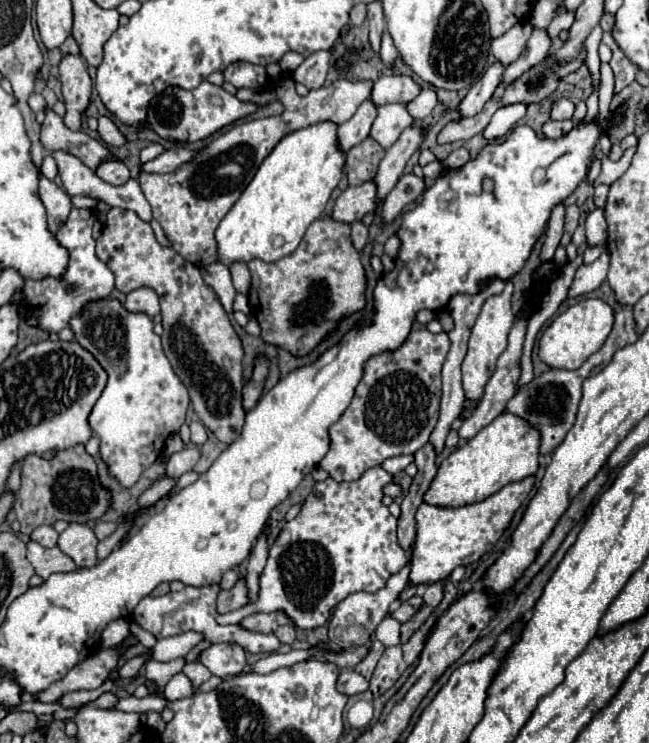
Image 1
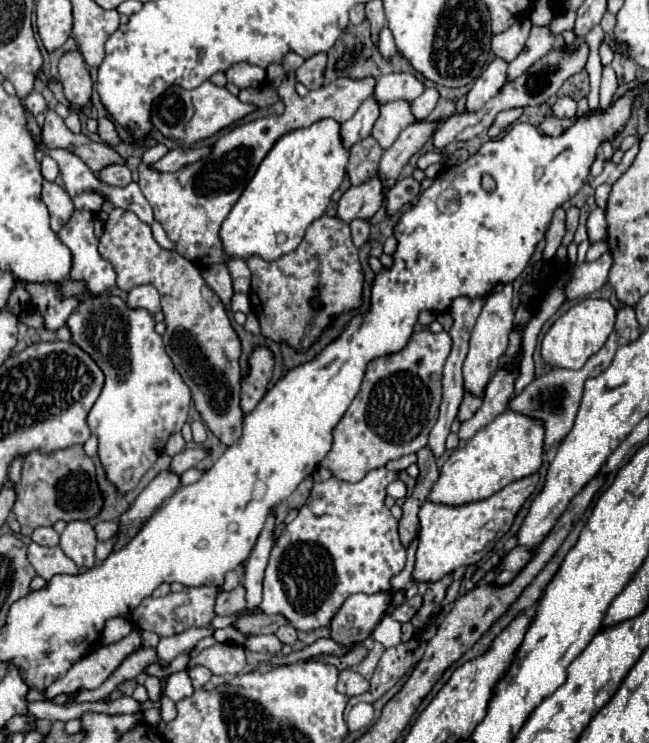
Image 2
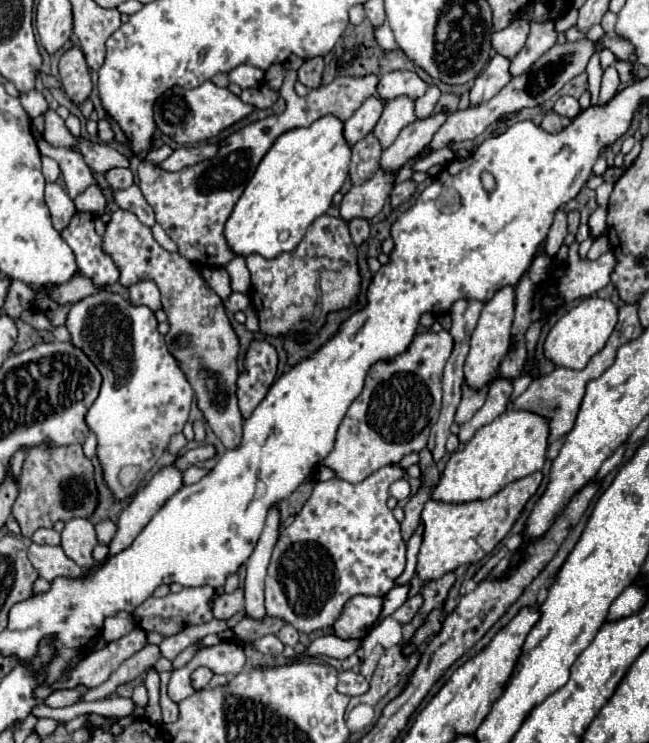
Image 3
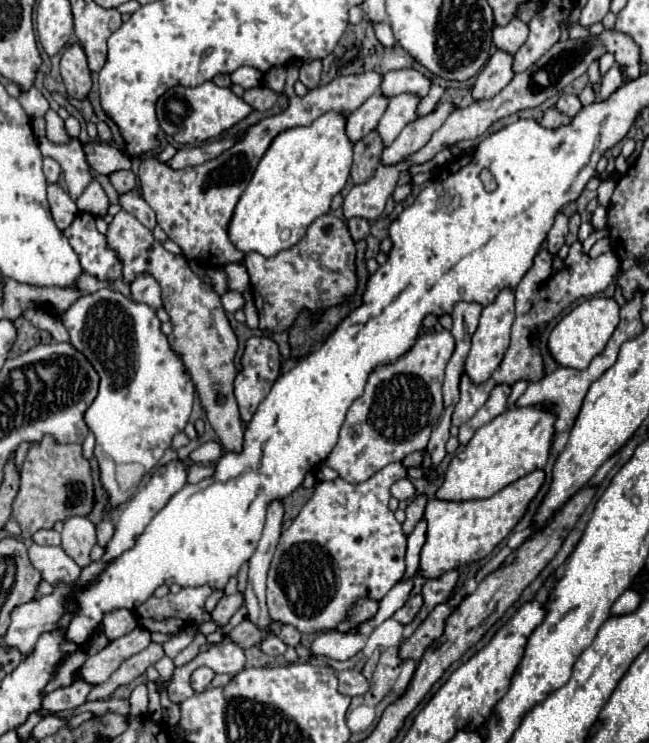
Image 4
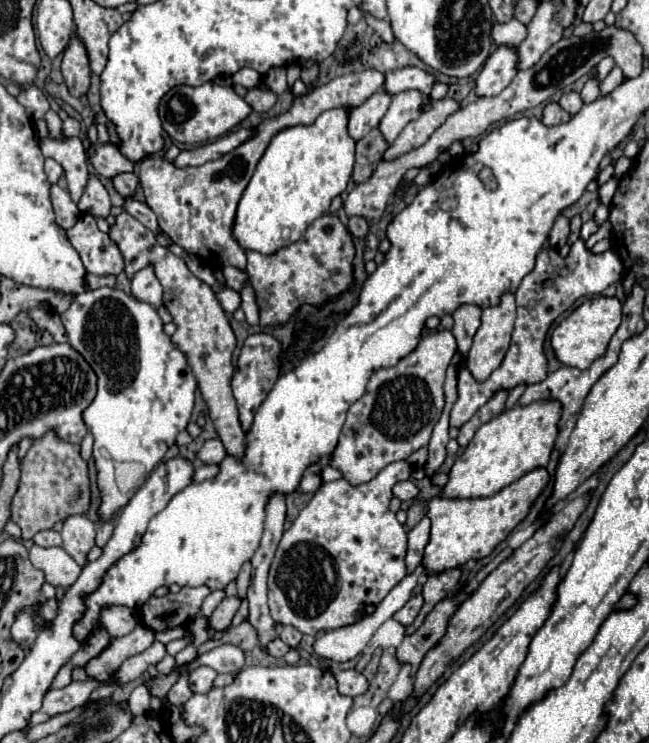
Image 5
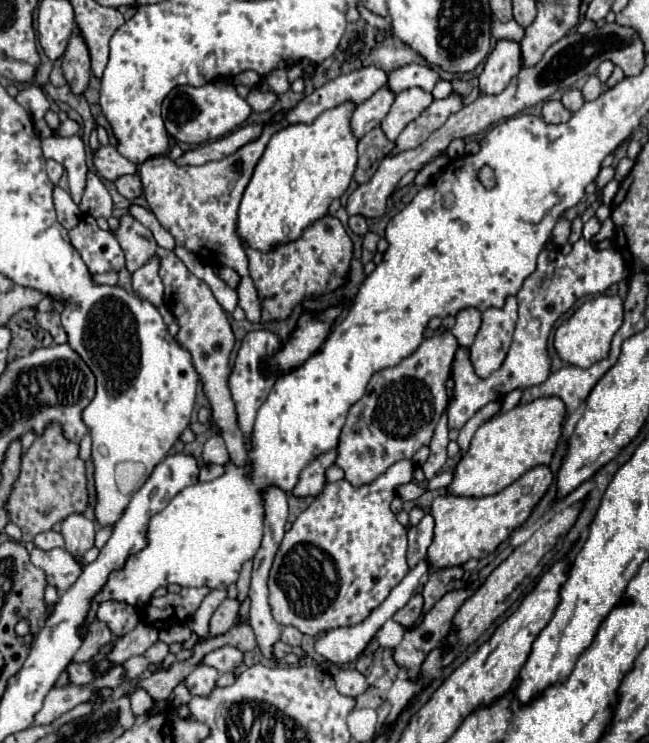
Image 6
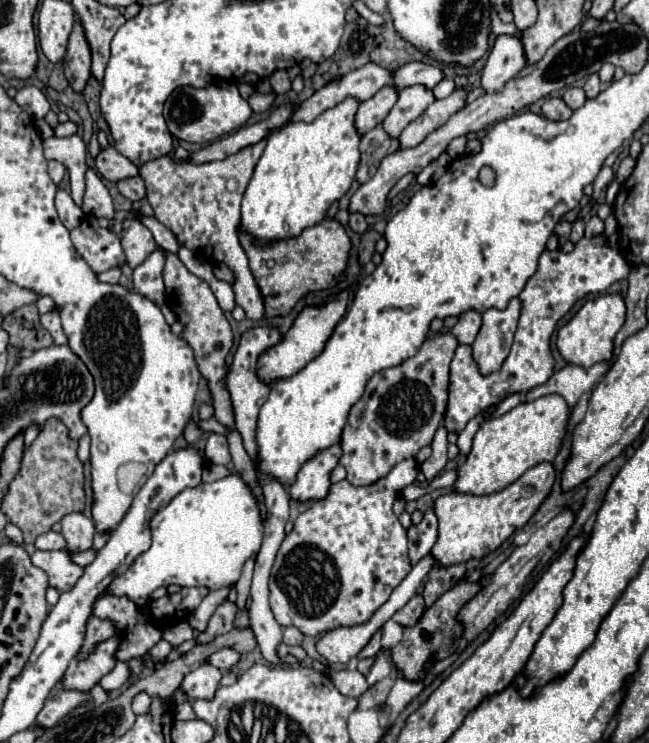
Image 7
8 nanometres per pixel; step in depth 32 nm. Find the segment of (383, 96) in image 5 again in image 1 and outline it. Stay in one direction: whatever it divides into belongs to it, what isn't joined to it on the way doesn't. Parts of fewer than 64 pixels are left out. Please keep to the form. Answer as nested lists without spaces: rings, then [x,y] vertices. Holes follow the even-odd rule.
[[[366,100],[360,104],[356,114],[338,128],[338,144],[342,150],[350,150],[352,146],[368,138],[372,122],[376,120],[376,112],[376,104],[372,104],[372,100]]]

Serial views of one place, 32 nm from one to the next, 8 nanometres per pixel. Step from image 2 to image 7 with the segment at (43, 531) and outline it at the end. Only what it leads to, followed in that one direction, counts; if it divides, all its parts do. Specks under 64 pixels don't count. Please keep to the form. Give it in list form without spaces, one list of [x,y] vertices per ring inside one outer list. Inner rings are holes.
[[[46,532],[46,534],[40,534],[34,542],[34,546],[38,550],[64,550],[66,548],[66,540],[62,538],[62,534],[58,532]]]

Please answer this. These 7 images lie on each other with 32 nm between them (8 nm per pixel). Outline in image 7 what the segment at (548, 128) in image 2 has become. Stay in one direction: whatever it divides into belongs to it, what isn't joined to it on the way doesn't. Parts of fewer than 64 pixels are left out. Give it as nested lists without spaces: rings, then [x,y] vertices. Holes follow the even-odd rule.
[[[546,98],[544,104],[542,104],[542,114],[546,118],[552,118],[552,120],[564,120],[564,118],[570,118],[572,110],[568,108],[568,104],[564,104],[562,98]]]

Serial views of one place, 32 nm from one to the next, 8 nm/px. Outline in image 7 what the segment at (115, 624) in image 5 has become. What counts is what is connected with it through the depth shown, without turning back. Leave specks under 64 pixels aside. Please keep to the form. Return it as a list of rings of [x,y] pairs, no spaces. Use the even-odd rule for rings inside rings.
[[[104,592],[96,598],[92,610],[98,618],[114,620],[120,634],[130,632],[136,626],[136,604],[126,596],[112,596],[110,592]]]

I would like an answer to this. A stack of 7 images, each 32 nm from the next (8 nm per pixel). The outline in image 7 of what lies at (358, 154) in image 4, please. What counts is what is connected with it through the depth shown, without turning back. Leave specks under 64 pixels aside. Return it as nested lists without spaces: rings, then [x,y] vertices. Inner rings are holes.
[[[380,124],[376,128],[372,128],[370,132],[366,132],[360,142],[362,162],[360,162],[360,168],[356,174],[358,182],[368,182],[376,174],[376,168],[380,166],[382,158],[396,152],[398,148],[400,148],[398,138],[388,136]]]

